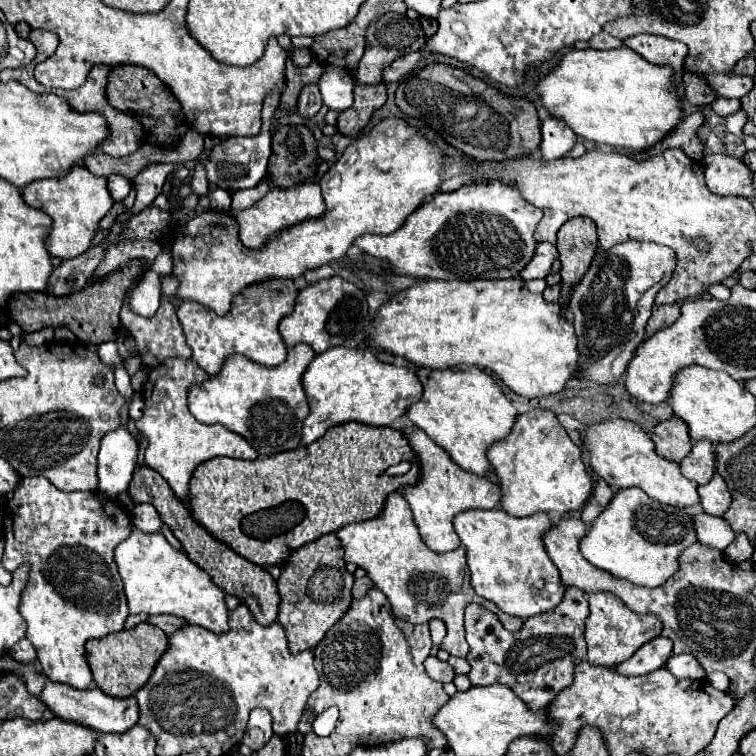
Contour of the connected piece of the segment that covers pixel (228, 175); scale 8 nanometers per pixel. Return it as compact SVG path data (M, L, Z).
M273 90L267 94L265 102L263 102L263 128L257 136L253 138L229 138L221 144L217 144L209 154L203 152L199 156L199 160L203 162L205 170L207 170L207 178L209 184L225 188L225 190L243 190L243 188L253 188L261 182L261 178L267 174L267 164L269 164L269 156L271 156L271 116L277 110L281 102L281 92Z

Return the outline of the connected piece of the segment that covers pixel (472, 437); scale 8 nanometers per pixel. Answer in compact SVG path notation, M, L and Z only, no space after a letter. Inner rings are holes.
M443 368L443 370L417 370L423 384L423 396L407 408L407 418L417 424L437 446L441 446L455 464L473 474L487 474L491 466L485 450L489 444L503 440L511 432L517 410L501 392L489 372L479 368Z

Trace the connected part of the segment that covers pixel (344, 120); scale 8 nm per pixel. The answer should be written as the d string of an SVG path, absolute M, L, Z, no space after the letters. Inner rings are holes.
M355 80L355 102L351 108L343 110L337 118L337 130L349 138L355 138L369 122L373 110L381 108L387 100L387 94L385 94L385 84L375 84L375 86L369 86L369 84L359 84Z

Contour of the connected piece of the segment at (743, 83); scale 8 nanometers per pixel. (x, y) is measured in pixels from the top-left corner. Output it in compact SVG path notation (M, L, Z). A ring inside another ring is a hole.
M703 74L707 84L723 98L743 98L753 88L753 76L743 74Z

